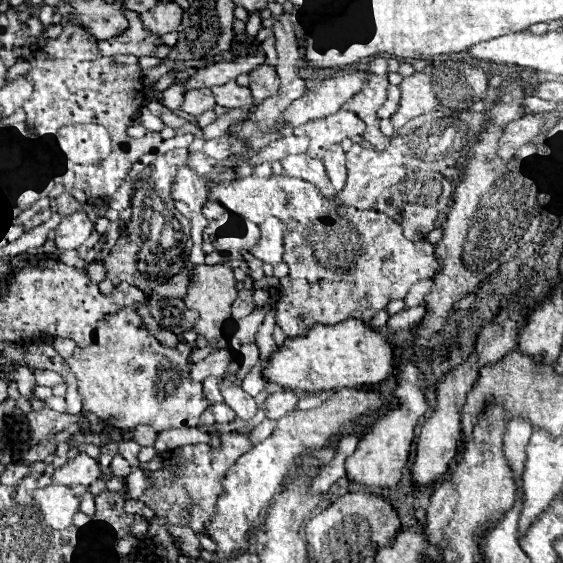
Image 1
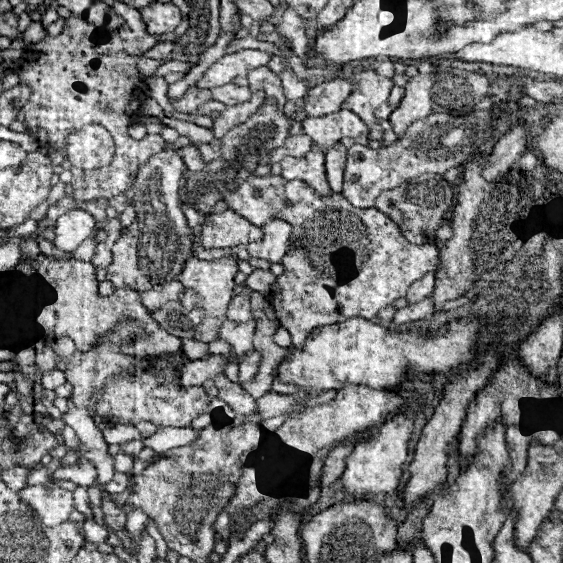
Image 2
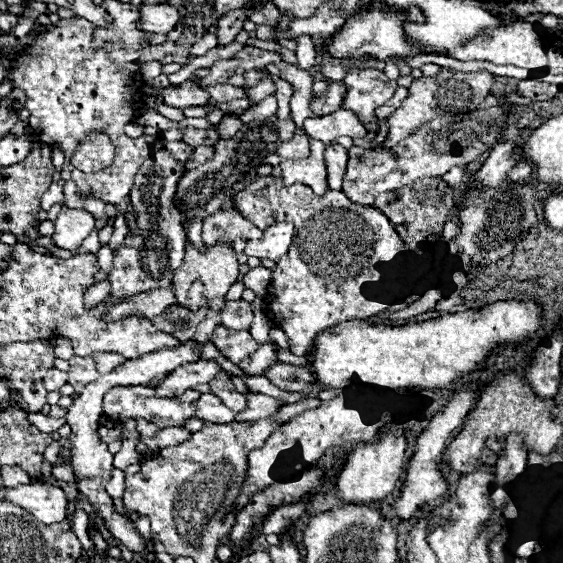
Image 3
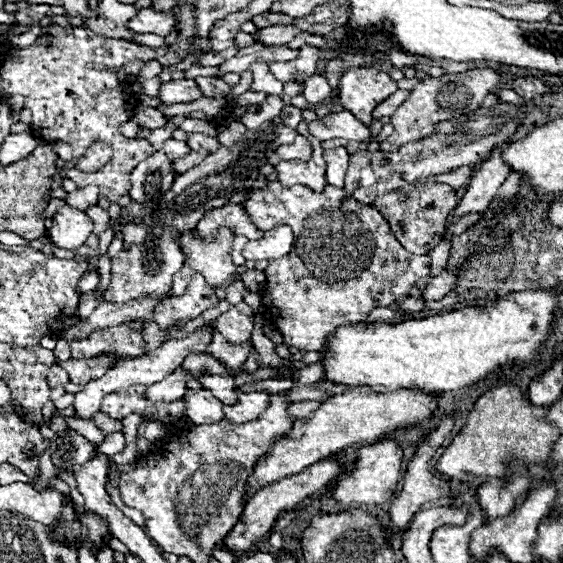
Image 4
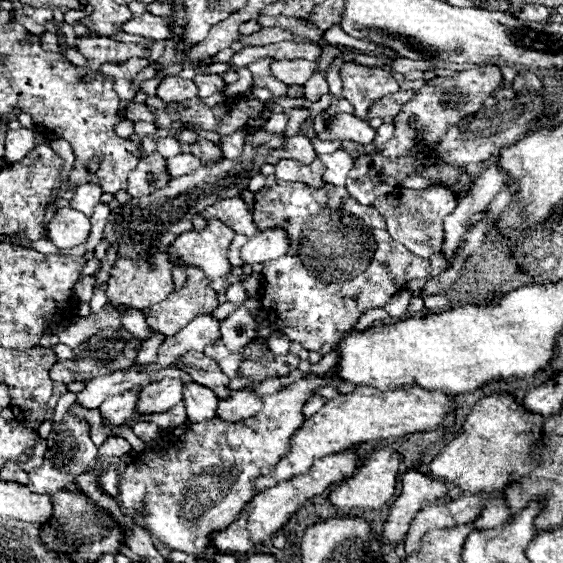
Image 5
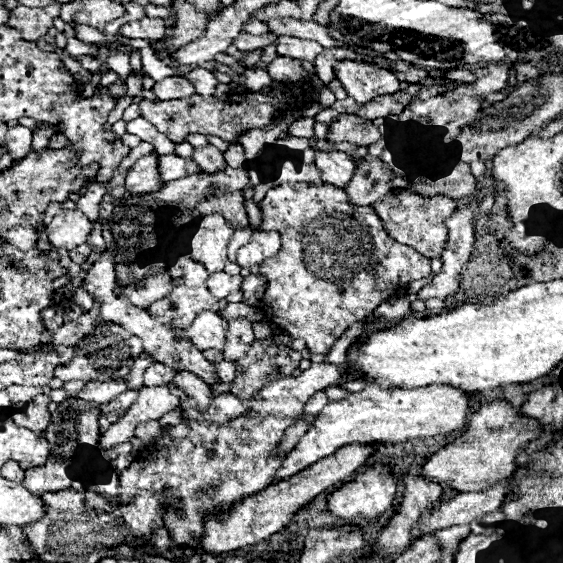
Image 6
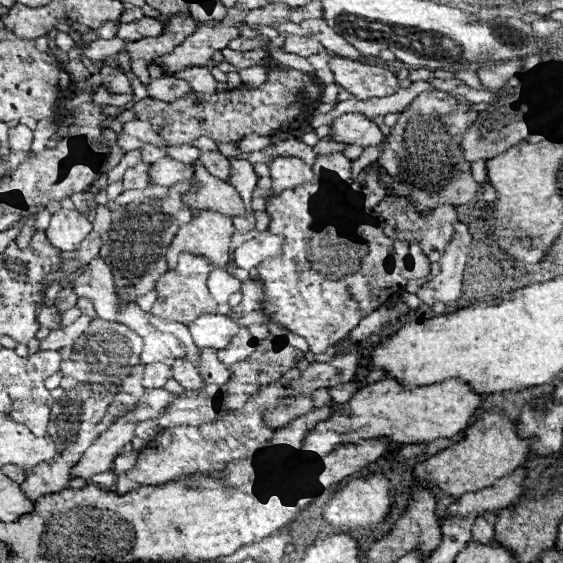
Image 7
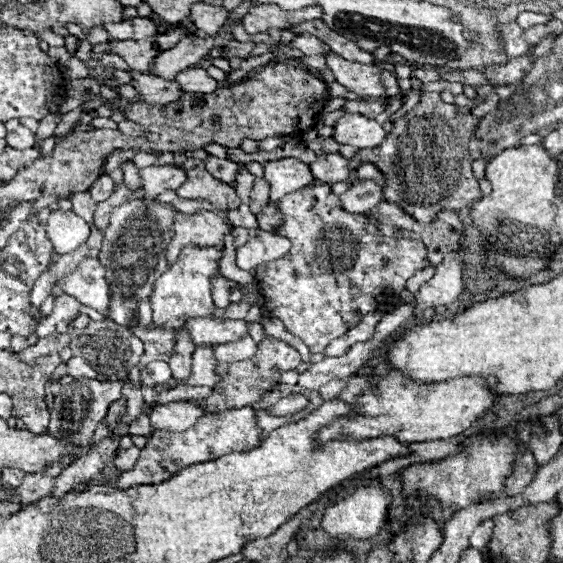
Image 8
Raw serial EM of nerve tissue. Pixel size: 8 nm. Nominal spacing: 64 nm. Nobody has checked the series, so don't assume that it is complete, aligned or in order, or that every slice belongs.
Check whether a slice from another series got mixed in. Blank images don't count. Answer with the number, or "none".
none

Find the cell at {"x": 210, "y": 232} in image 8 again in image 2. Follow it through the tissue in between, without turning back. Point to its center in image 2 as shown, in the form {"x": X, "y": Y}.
{"x": 210, "y": 286}

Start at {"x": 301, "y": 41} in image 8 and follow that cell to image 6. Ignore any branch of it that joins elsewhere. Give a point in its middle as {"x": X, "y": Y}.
{"x": 290, "y": 47}

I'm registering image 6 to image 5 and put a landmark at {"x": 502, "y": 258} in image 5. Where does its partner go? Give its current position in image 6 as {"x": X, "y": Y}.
{"x": 502, "y": 258}

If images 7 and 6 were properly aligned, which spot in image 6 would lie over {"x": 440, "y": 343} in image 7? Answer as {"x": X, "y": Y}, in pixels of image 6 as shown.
{"x": 440, "y": 343}

